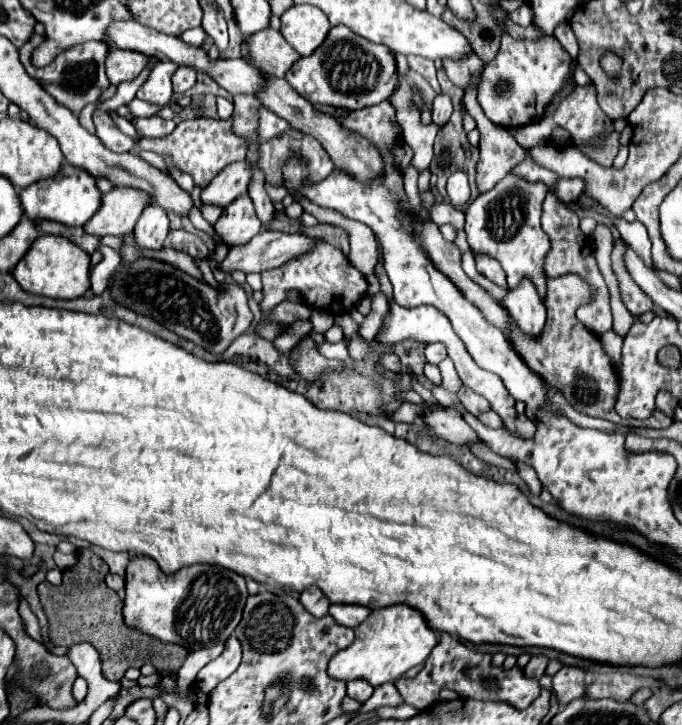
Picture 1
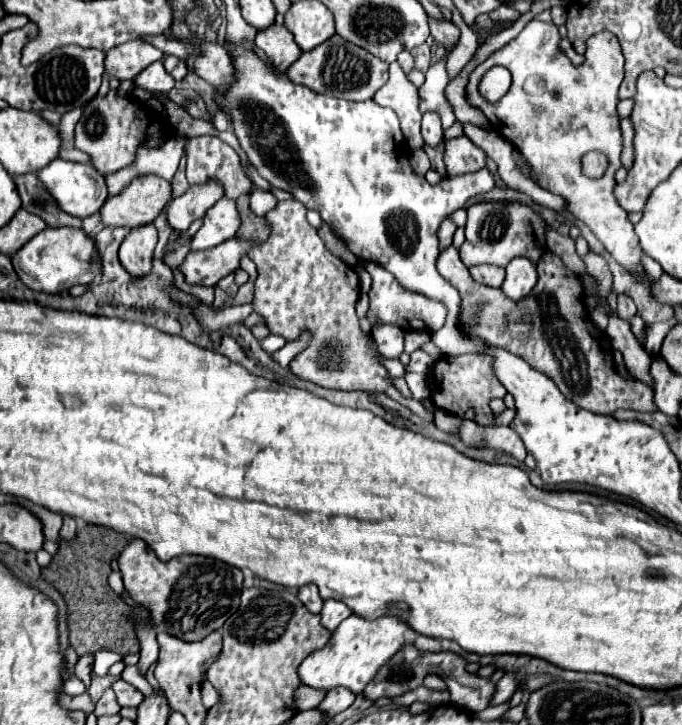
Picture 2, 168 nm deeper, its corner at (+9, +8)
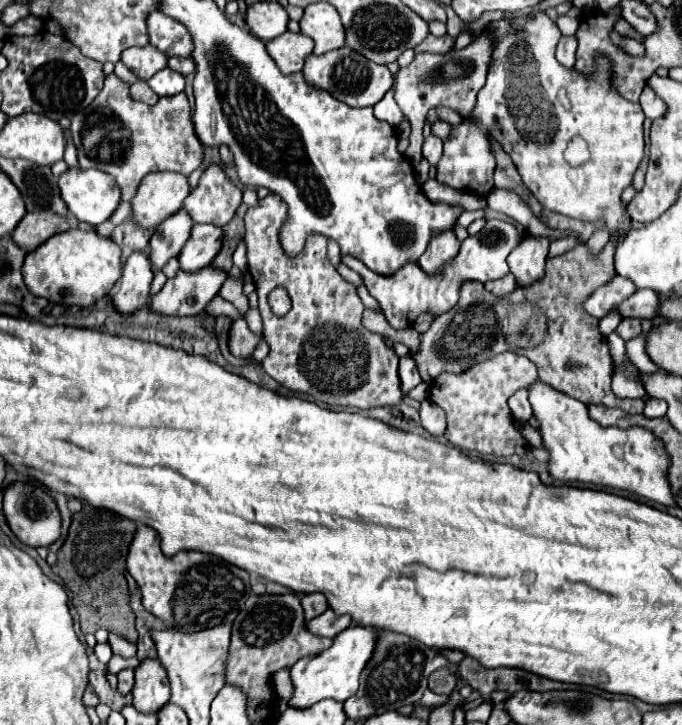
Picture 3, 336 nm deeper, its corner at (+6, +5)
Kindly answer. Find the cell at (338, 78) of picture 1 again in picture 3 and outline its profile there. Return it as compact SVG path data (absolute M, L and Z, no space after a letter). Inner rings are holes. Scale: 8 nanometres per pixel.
M336 49L332 53L326 53L322 57L310 55L308 63L304 65L304 77L314 87L320 87L324 91L330 91L330 95L350 107L370 107L374 105L386 91L392 87L394 77L388 71L386 65L376 65L370 59L364 59L364 55L358 55L350 49Z

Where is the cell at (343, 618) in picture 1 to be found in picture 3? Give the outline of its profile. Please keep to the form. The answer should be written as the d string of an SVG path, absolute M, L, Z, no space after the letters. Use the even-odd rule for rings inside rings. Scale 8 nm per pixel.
M332 609L324 611L322 615L306 621L304 627L308 627L310 633L314 635L320 635L320 637L334 637L338 635L340 631L344 631L346 627L350 627L352 619L350 615L336 615Z

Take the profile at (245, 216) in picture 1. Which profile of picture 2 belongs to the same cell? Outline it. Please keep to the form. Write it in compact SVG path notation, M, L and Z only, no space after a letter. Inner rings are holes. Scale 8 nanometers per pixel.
M221 198L203 218L203 226L191 240L191 250L213 248L237 234L241 226L241 216L237 202L231 198Z

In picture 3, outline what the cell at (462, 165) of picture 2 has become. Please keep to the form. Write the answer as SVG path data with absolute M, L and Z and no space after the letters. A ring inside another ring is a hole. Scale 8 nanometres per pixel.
M546 13L492 21L488 31L492 31L494 49L486 85L480 89L478 101L468 119L458 127L452 127L450 135L444 139L444 155L436 167L436 179L442 185L486 199L494 187L496 159L490 139L496 139L510 155L524 185L544 209L582 221L602 219L610 233L620 231L622 237L630 229L630 217L620 201L620 193L630 185L644 155L644 113L640 103L628 103L612 91L608 59L598 59L596 73L592 77L584 77L574 69L562 67L554 57L558 27Z

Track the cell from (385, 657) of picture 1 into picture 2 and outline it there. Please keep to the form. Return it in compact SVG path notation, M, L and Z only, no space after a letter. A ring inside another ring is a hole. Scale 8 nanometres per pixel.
M351 614L339 628L333 632L331 640L321 648L311 652L301 664L301 680L307 686L331 690L335 686L347 686L355 694L363 692L365 684L373 680L381 666L385 666L403 646L405 646L405 632L409 632L409 624L401 620L401 616L379 616L375 620L365 620L363 616Z

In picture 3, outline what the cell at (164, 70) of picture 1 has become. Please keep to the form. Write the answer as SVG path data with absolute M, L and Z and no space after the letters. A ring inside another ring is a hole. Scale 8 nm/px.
M170 67L154 73L150 79L148 79L148 85L152 87L152 91L158 95L158 97L168 97L168 95L176 95L176 93L182 93L184 91L184 77L176 71L172 71Z

